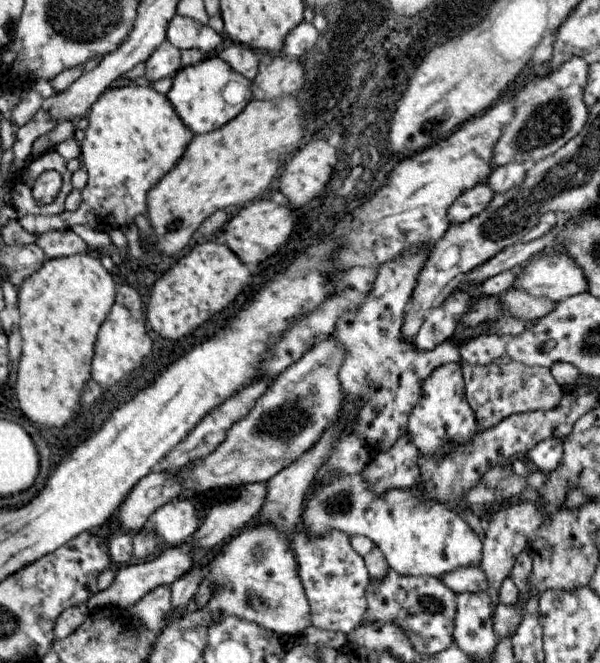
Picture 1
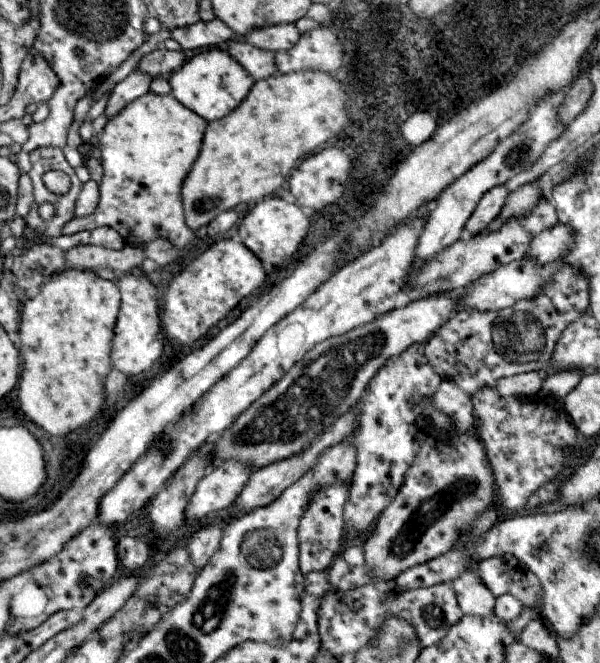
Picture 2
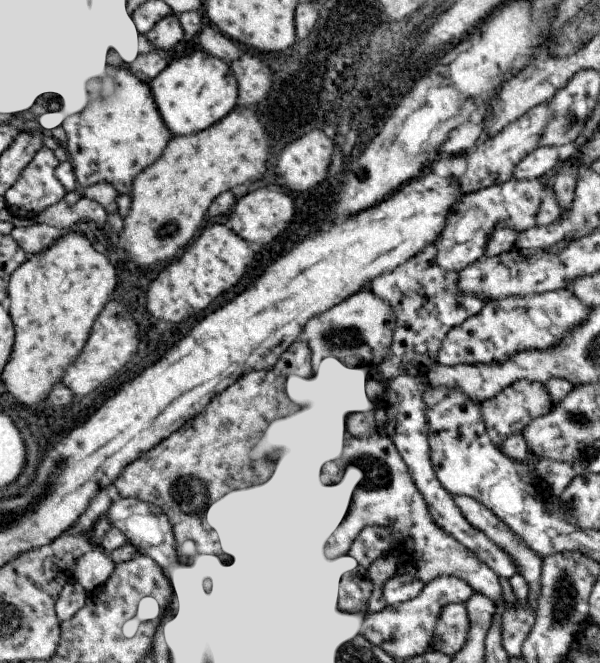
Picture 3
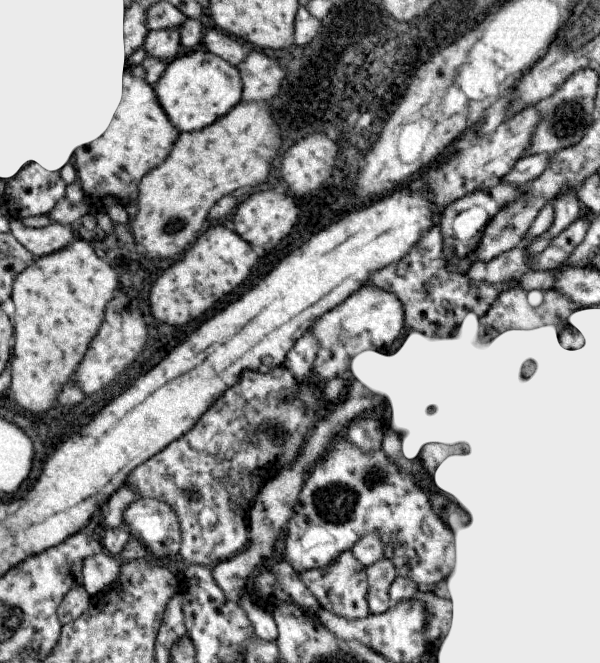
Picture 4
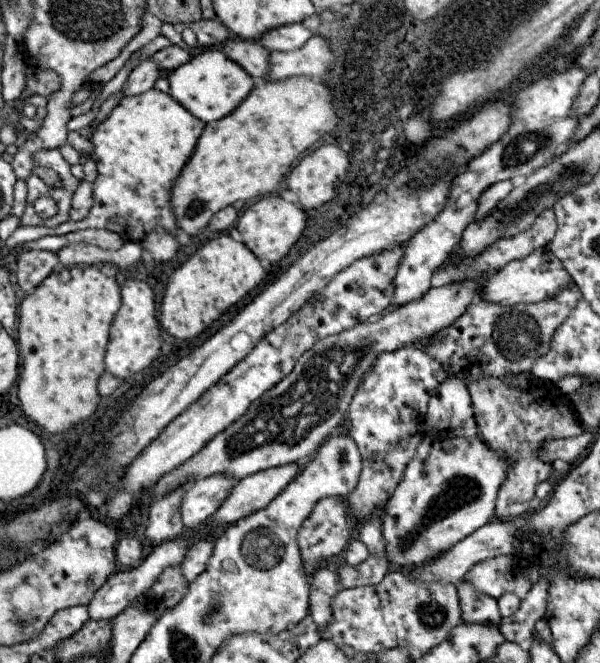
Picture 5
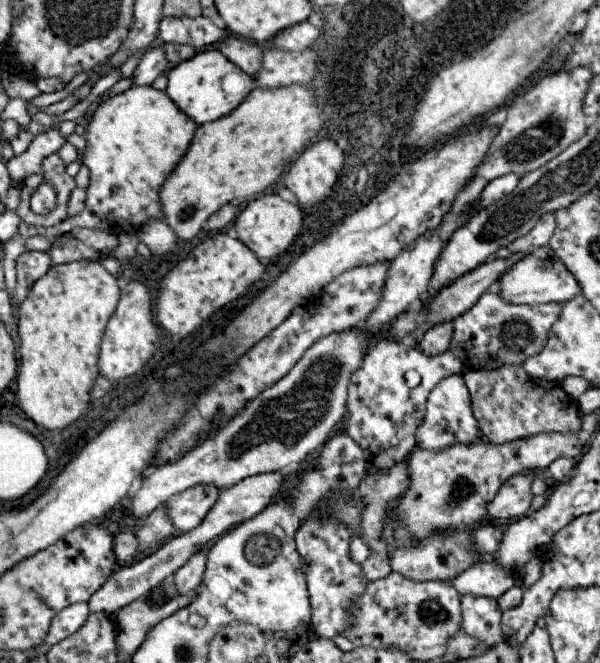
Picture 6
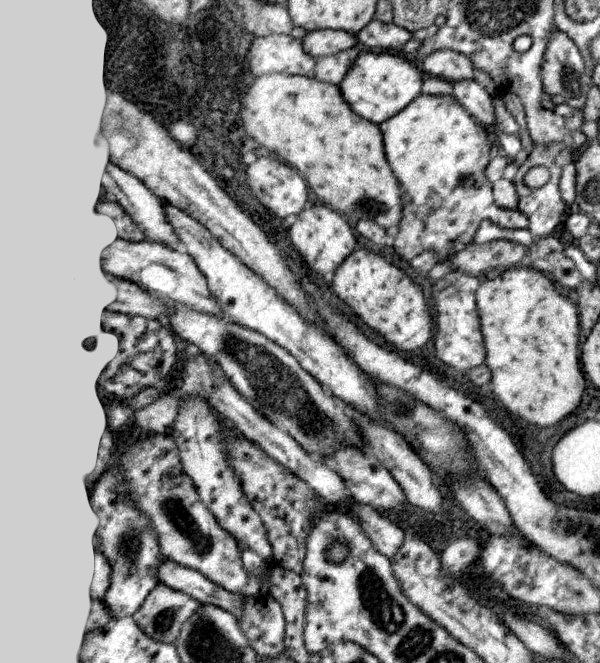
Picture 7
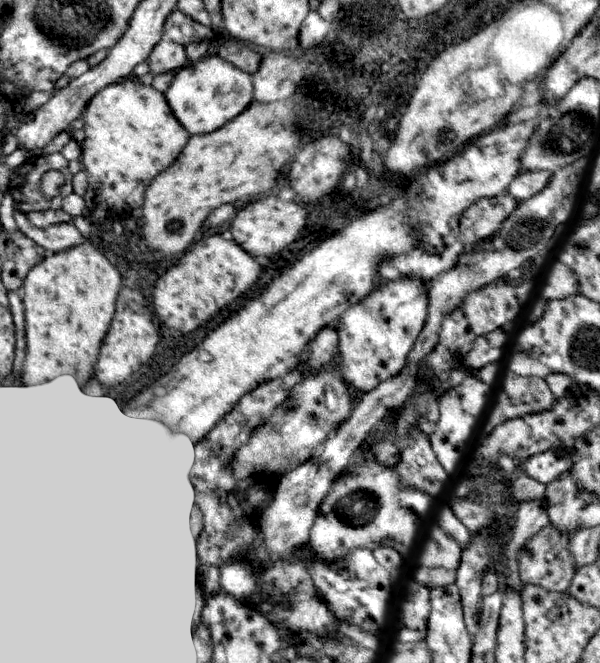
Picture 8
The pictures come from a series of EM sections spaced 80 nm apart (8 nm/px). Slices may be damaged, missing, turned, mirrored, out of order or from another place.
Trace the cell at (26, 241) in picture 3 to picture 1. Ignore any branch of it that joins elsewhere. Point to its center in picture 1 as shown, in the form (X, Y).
(59, 244)

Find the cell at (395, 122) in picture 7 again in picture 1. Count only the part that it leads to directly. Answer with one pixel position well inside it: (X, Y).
(133, 138)

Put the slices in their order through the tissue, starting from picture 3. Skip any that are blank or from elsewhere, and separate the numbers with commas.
3, 4, 8, 1, 6, 5, 2, 7

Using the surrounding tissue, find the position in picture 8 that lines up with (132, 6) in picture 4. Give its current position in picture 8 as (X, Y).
(139, 10)

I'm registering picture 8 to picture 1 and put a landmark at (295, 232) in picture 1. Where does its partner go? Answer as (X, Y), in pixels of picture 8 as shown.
(309, 231)

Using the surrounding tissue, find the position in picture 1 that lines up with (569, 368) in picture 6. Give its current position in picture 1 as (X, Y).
(558, 355)

